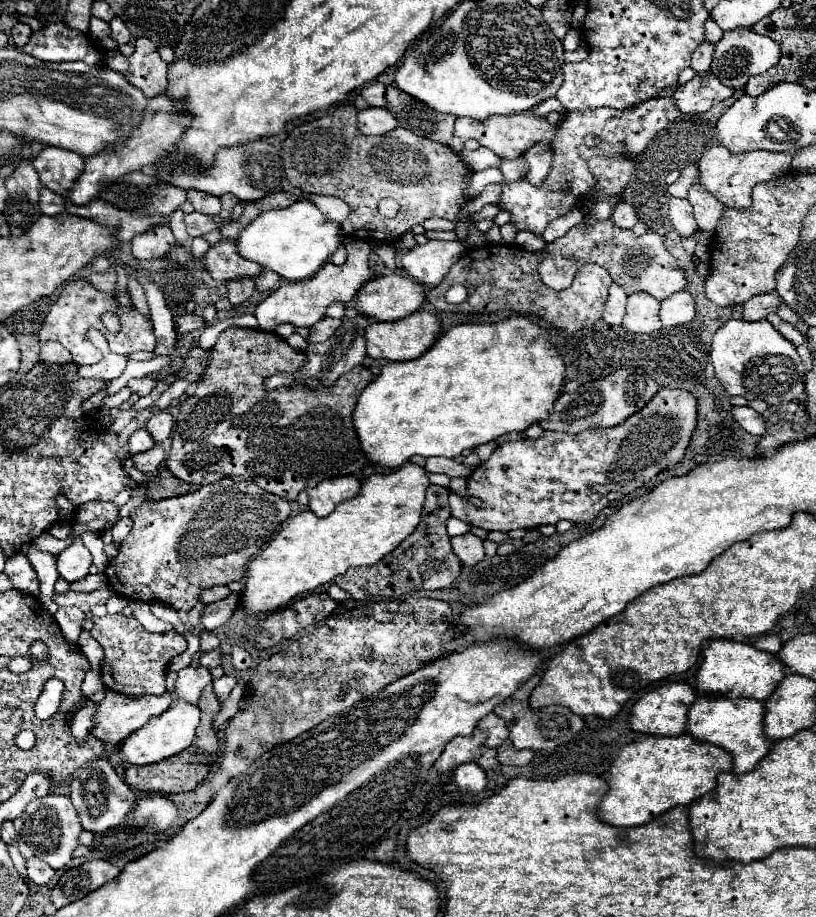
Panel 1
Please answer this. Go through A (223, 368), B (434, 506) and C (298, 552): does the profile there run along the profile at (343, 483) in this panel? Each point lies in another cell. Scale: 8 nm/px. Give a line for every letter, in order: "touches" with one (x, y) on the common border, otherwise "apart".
A: touches (332, 476)
B: apart
C: touches (338, 504)

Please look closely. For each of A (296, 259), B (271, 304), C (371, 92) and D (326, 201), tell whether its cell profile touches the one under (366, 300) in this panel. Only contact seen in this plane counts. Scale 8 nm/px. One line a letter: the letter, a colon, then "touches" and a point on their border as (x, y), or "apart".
A: apart
B: touches (362, 284)
C: apart
D: apart

